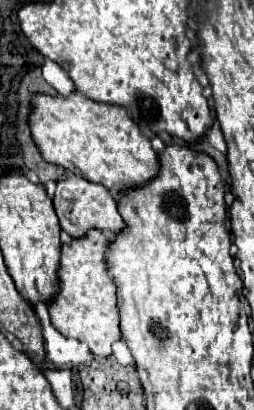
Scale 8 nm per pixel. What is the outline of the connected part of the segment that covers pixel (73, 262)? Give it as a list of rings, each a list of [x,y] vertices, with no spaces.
[[[90,231],[86,237],[74,239],[72,245],[62,245],[60,263],[60,293],[48,305],[52,325],[70,339],[78,339],[98,357],[112,355],[112,343],[122,339],[120,311],[116,305],[116,285],[106,267],[108,245],[116,237],[108,231]]]

